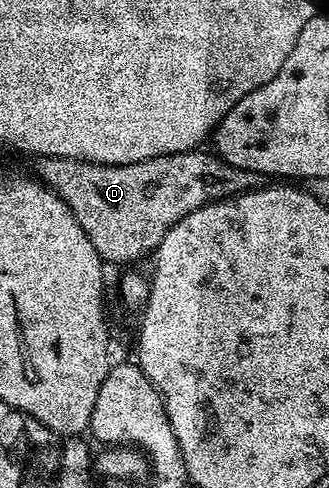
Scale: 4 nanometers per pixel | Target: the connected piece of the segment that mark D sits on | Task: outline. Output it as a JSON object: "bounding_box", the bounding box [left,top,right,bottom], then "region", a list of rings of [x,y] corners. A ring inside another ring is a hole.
{"bounding_box":[34,148,262,264],"region":[[[197,148],[195,150],[187,150],[181,154],[167,154],[166,156],[158,156],[157,158],[142,160],[141,162],[126,164],[125,166],[104,166],[101,162],[83,162],[77,158],[63,158],[62,156],[37,157],[35,159],[36,171],[34,171],[34,174],[39,181],[51,188],[53,192],[68,205],[70,212],[74,212],[78,224],[82,224],[82,232],[86,232],[86,236],[90,236],[90,244],[94,244],[94,248],[98,251],[101,259],[103,259],[105,263],[132,262],[128,264],[136,264],[139,258],[144,258],[147,254],[149,257],[149,255],[158,249],[160,247],[160,241],[166,236],[166,232],[170,232],[170,228],[174,228],[174,224],[178,224],[178,220],[182,220],[188,216],[190,212],[194,212],[198,208],[202,208],[211,202],[220,202],[224,198],[235,198],[236,195],[245,194],[246,191],[257,189],[257,187],[261,185],[262,175],[258,172],[250,172],[249,170],[232,166],[226,160],[222,160],[219,154],[215,152],[209,152],[209,154],[207,154],[206,151],[207,149]]]}

